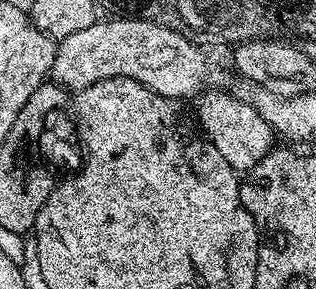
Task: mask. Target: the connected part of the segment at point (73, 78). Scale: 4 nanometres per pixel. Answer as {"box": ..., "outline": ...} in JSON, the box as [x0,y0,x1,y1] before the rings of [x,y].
{"box":[52,16,209,99],"outline":[[[118,16],[116,19],[109,20],[113,21],[99,19],[84,31],[75,31],[73,35],[67,35],[62,41],[56,42],[57,50],[53,60],[52,80],[67,90],[76,91],[91,87],[91,83],[99,83],[103,79],[130,77],[159,95],[178,99],[193,96],[196,98],[206,88],[204,85],[209,77],[209,61],[205,58],[206,50],[202,46],[193,44],[183,35],[159,23],[141,21],[138,17]]]}

